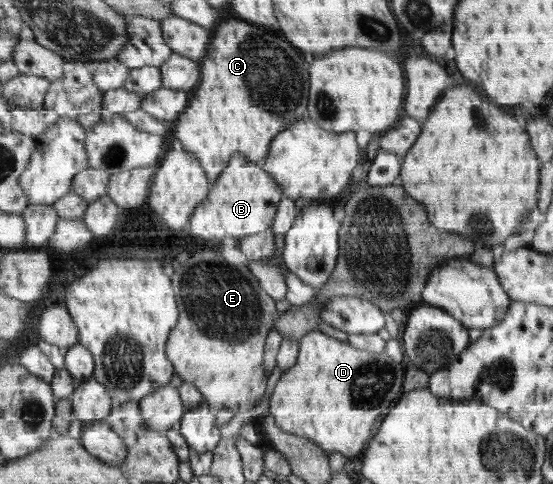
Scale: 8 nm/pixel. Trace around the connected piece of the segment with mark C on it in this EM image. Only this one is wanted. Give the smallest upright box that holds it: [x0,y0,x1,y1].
[174,18,309,183]

